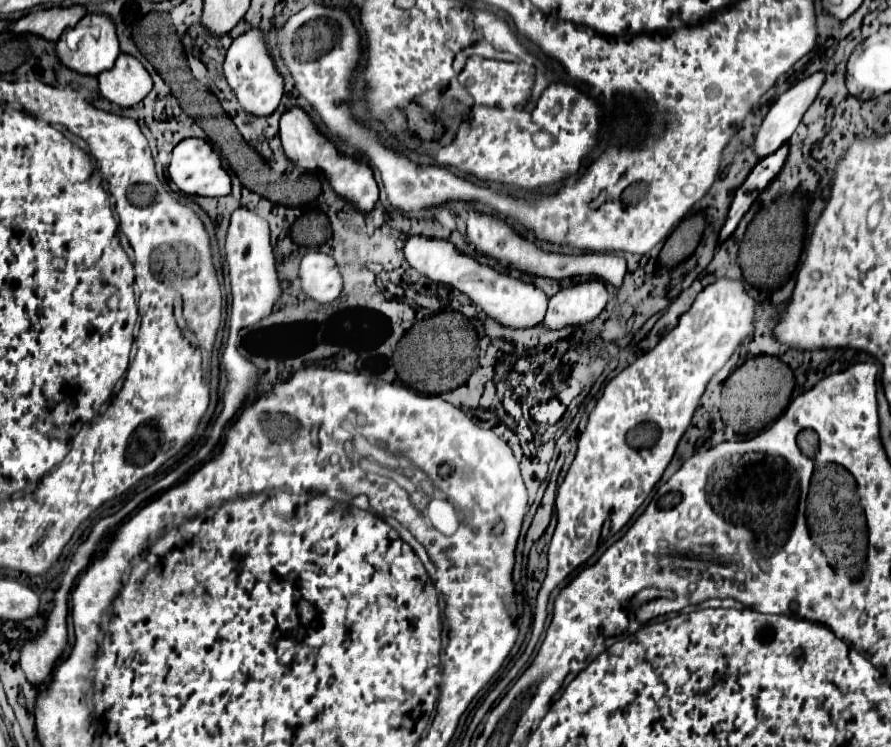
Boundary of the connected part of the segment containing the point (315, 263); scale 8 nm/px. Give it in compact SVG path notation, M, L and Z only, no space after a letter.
M307 251L299 263L301 291L315 303L331 303L339 297L343 279L335 261L319 251Z

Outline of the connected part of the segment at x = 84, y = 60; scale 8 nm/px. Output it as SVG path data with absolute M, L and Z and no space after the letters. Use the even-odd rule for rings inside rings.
M93 13L93 15L85 15L81 21L89 21L91 27L99 27L101 35L99 39L87 37L79 51L71 51L65 45L65 37L61 37L57 41L57 57L59 61L81 75L91 75L97 77L101 71L107 71L113 67L115 59L119 57L119 41L115 35L115 25L113 21L103 15L103 13Z

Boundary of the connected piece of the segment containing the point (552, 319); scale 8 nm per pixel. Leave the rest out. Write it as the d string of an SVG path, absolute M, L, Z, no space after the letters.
M585 281L569 289L561 289L549 299L545 329L563 329L567 325L581 327L599 317L607 305L607 289L601 281Z

